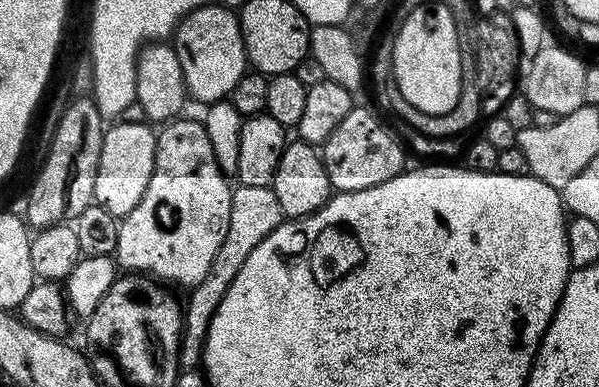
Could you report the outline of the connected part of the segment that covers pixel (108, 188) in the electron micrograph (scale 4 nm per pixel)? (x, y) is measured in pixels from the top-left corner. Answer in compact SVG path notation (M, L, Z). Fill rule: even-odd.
M119 121L114 125L103 136L103 151L100 152L93 201L122 219L128 212L132 212L132 208L136 208L136 204L140 204L140 196L144 196L144 188L148 188L148 180L152 180L158 139L155 131L150 131L151 127L146 122Z

